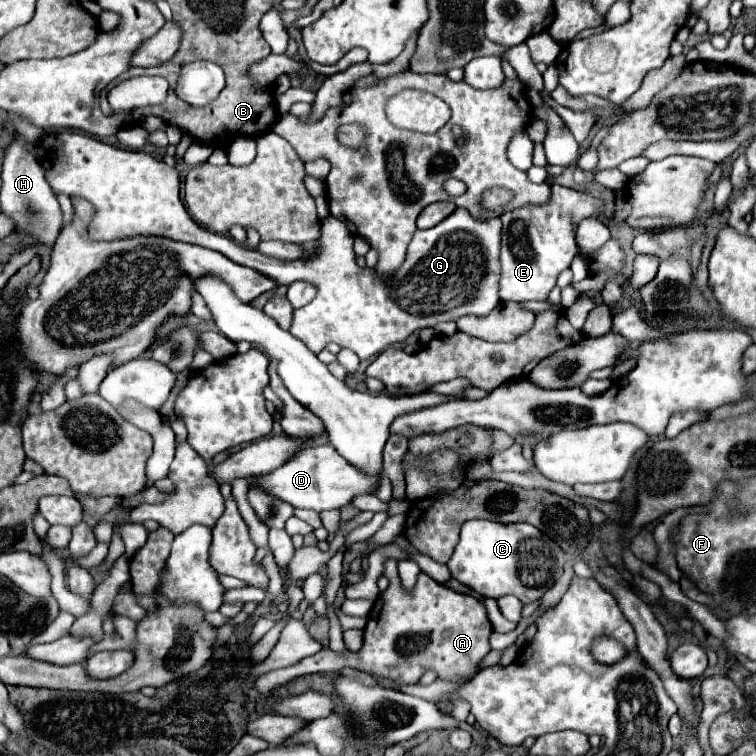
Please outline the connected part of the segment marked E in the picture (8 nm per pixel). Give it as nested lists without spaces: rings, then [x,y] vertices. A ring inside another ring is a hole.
[[[553,185],[551,201],[545,205],[525,205],[501,215],[501,281],[499,297],[503,301],[545,301],[549,291],[555,287],[557,277],[567,269],[579,247],[575,241],[573,223],[579,223],[585,217],[605,219],[605,203],[601,199],[589,197],[575,189]]]

